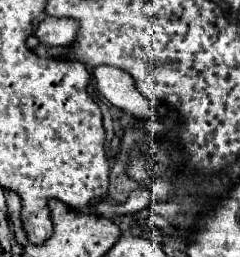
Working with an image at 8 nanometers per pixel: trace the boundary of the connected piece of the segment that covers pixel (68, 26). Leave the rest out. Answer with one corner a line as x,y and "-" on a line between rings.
46,16
40,22
36,36
46,46
68,46
74,42
76,32
78,32
78,24
74,24
74,20

